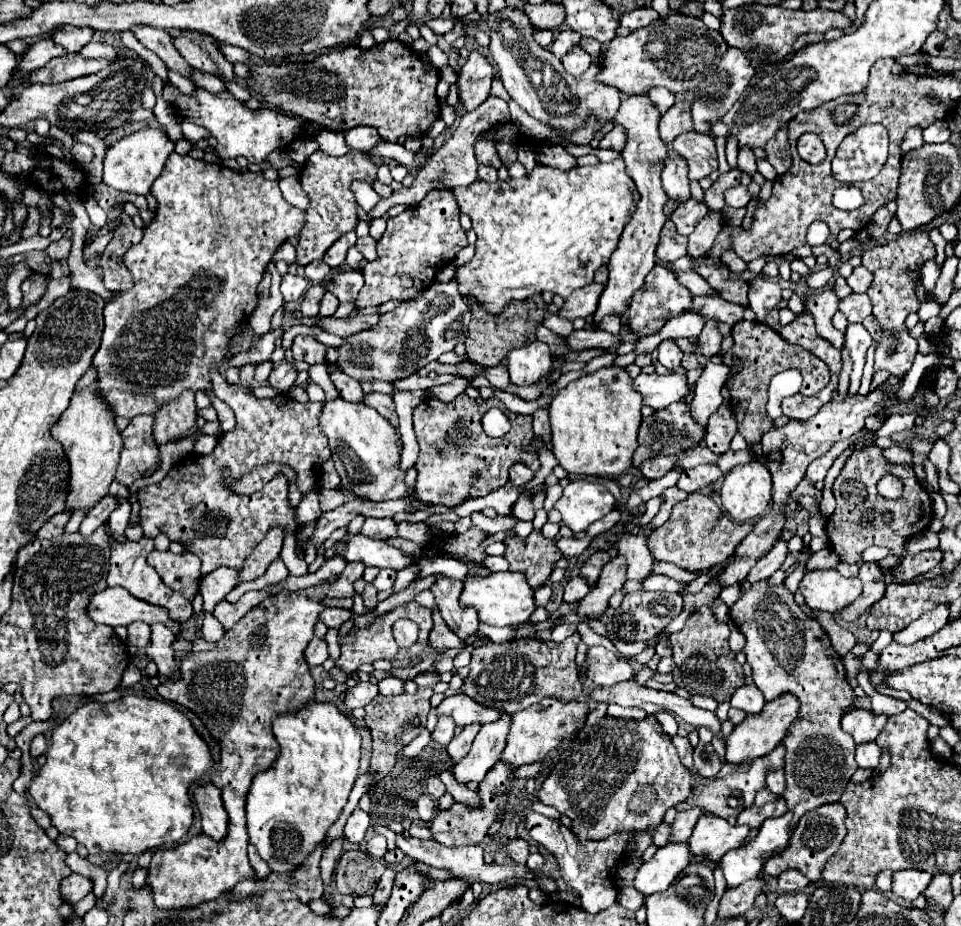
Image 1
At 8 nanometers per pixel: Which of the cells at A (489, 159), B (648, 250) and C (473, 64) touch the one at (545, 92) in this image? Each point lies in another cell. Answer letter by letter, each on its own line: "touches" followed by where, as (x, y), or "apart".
A: apart
B: touches (617, 108)
C: touches (494, 66)

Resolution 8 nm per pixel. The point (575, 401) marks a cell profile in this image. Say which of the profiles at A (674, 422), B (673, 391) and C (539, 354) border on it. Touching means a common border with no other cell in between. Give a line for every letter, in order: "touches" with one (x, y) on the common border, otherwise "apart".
A: touches (637, 443)
B: touches (637, 391)
C: apart

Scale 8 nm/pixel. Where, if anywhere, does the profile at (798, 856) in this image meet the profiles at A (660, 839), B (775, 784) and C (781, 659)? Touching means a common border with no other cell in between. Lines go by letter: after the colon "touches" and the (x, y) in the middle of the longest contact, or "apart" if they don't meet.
A: apart
B: apart
C: touches (808, 811)

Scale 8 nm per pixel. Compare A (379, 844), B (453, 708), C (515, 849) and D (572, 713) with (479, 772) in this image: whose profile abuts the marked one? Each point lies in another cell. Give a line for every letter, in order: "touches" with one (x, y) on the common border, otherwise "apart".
A: apart
B: touches (493, 721)
C: apart
D: touches (505, 738)

